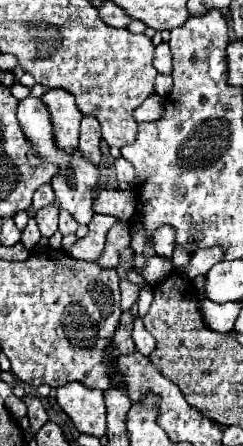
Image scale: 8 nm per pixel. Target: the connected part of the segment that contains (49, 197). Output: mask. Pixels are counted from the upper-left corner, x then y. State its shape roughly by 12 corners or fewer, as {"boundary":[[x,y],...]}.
{"boundary":[[51,184],[37,188],[33,208],[39,210],[55,202]]}

